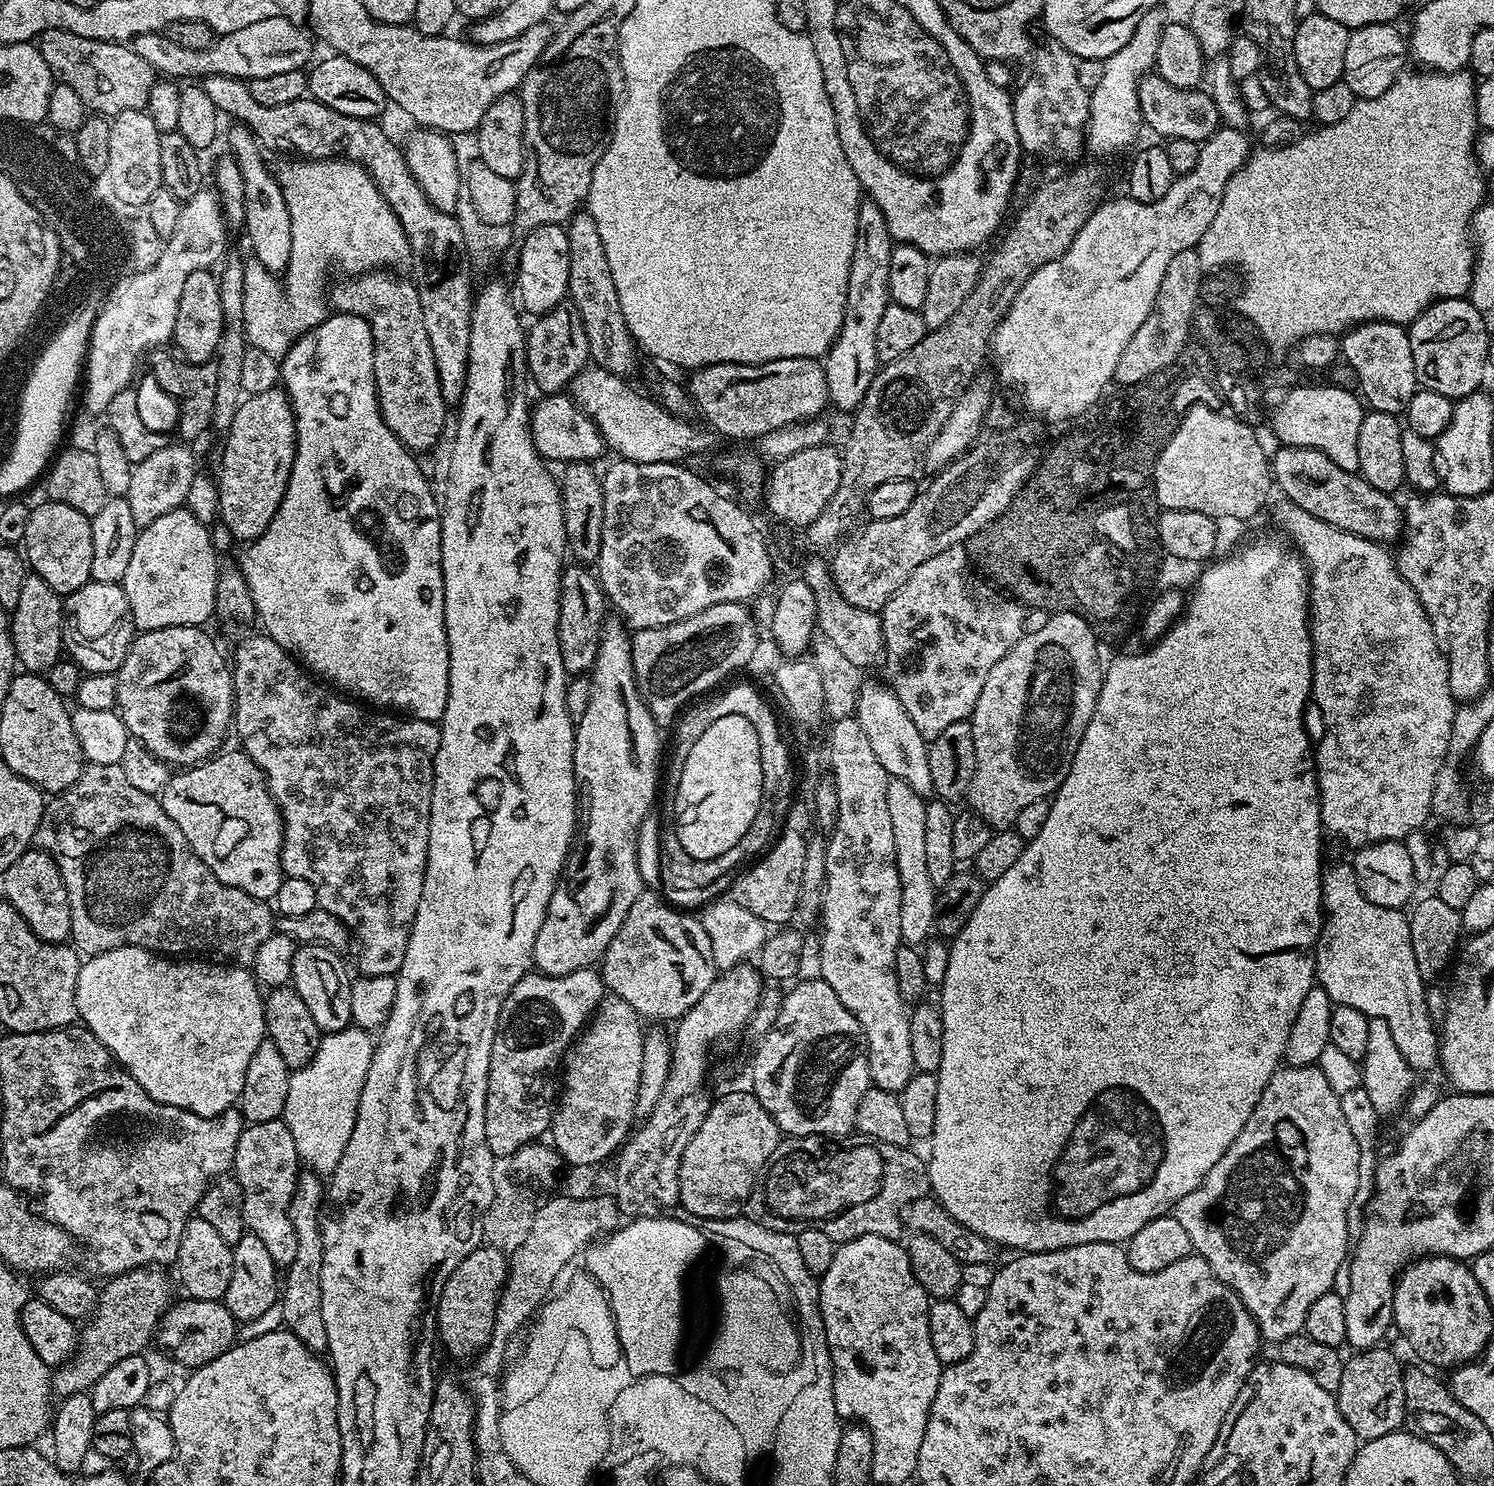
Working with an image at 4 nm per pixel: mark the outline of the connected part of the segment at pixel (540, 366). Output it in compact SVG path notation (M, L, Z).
M572 302L559 304L557 308L552 308L535 321L533 328L529 327L526 332L526 372L532 380L541 388L544 394L560 394L569 387L569 384L580 372L589 367L590 342L586 334L586 326L580 317L580 311Z

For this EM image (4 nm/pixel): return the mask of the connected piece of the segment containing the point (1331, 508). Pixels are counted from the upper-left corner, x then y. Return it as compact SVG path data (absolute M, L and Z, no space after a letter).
M1280 446L1270 458L1272 479L1275 487L1285 496L1288 504L1298 506L1314 518L1334 526L1338 530L1346 530L1350 534L1358 534L1367 540L1375 540L1385 546L1401 539L1404 531L1404 510L1395 495L1374 490L1370 482L1366 482L1355 472L1342 470L1329 456L1313 448L1290 448Z

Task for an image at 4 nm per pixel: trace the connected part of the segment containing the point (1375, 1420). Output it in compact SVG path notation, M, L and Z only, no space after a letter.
M1384 1347L1366 1348L1352 1354L1352 1357L1349 1355L1344 1361L1342 1383L1334 1394L1338 1410L1342 1410L1342 1418L1350 1422L1350 1430L1354 1430L1360 1442L1395 1432L1406 1420L1402 1390L1404 1368L1399 1358Z

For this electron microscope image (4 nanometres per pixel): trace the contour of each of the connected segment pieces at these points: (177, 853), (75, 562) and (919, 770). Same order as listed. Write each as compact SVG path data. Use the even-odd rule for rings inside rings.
M85 763L83 770L80 771L80 777L65 792L53 795L45 803L44 813L40 819L40 825L36 828L34 840L43 851L48 852L56 860L70 902L70 914L72 915L70 940L81 953L88 956L97 956L100 952L133 944L157 954L203 954L205 957L219 958L221 961L231 962L236 966L251 966L258 954L258 946L262 946L262 942L266 942L266 938L270 938L277 927L277 917L274 915L273 909L265 901L254 898L234 886L222 883L208 869L206 862L202 862L202 858L198 858L198 854L194 854L194 850L186 842L186 834L182 834L182 830L178 830L174 818L170 818L170 814L166 814L159 799L150 794L142 794L142 790L137 790L127 780L126 774L120 769L119 764L98 766Z
M53 500L43 503L29 511L22 548L31 571L44 579L56 592L67 594L92 580L92 521L74 510L74 506L59 504Z
M883 683L880 684L859 685L855 693L854 719L862 726L866 738L870 738L874 755L878 758L878 762L882 762L889 777L893 781L908 785L910 790L914 790L922 797L931 797L933 790L928 761L929 741L924 739L918 726L914 726L914 718L906 714L902 702L898 702L898 698L891 689Z

